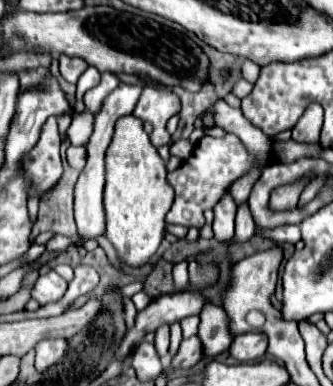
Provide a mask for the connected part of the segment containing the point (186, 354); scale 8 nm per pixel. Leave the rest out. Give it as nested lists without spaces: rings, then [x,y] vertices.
[[[191,336],[191,338],[181,342],[181,348],[175,354],[171,366],[179,368],[179,370],[189,370],[201,360],[203,360],[203,346],[199,342],[199,336]]]

